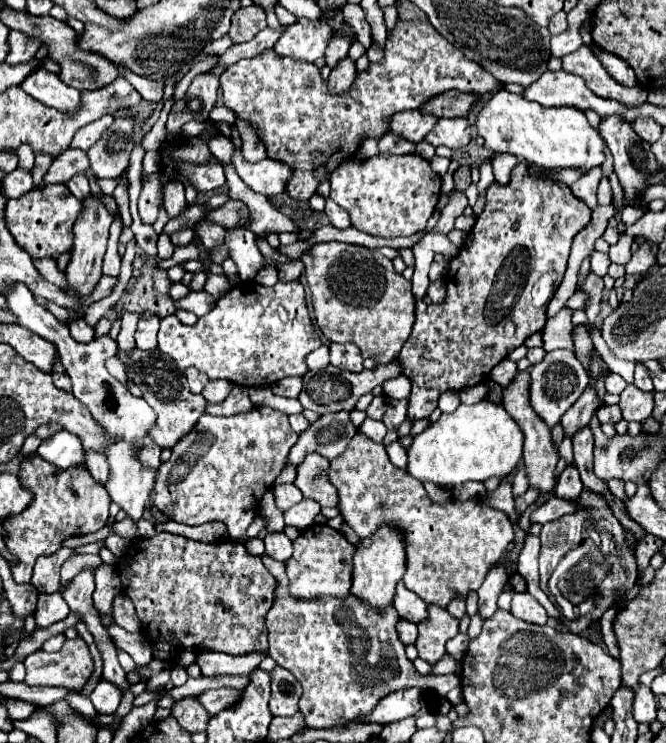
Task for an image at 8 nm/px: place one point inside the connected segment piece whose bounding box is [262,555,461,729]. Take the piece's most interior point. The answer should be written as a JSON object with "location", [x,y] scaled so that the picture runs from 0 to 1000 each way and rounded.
{"location":[486,865]}

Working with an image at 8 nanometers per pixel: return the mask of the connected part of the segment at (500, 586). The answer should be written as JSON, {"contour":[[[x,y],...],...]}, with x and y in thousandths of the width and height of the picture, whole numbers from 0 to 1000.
{"contour":[[[745,760],[742,766],[736,766],[730,782],[724,785],[724,790],[718,793],[718,825],[724,828],[724,833],[730,830],[739,830],[742,820],[745,820],[745,809],[748,809],[748,801],[757,795],[757,790],[763,787],[763,769],[760,763],[754,760]]]}

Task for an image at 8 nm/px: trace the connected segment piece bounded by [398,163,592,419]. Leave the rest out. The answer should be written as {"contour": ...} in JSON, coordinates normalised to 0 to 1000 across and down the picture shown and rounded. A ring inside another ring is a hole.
{"contour":[[[778,219],[769,227],[763,249],[751,249],[742,244],[730,254],[730,276],[718,289],[712,306],[703,311],[703,319],[688,343],[676,351],[673,373],[667,376],[673,392],[670,405],[664,410],[634,410],[634,405],[625,408],[625,437],[616,456],[604,467],[604,475],[598,478],[607,505],[619,513],[619,526],[613,534],[616,564],[643,561],[655,550],[658,534],[667,526],[691,526],[733,510],[742,491],[748,491],[769,470],[781,467],[799,448],[817,443],[820,419],[799,410],[799,384],[826,365],[835,367],[832,386],[844,381],[859,322],[886,300],[886,292],[889,284],[883,281],[883,276],[868,268],[853,249],[826,238],[802,236],[790,219]],[[760,432],[775,435],[775,448],[769,456],[754,454]]]}

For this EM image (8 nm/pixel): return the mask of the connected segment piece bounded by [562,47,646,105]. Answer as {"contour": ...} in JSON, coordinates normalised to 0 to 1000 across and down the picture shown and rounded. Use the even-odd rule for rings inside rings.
{"contour":[[[874,63],[844,77],[844,93],[862,101],[871,101],[886,117],[886,122],[895,125],[898,131],[940,136],[940,141],[964,141],[970,136],[970,120],[964,120],[961,114],[952,114],[952,117],[928,114],[928,109],[922,109],[910,98],[898,77],[892,77],[892,71],[883,69],[883,63]]]}

